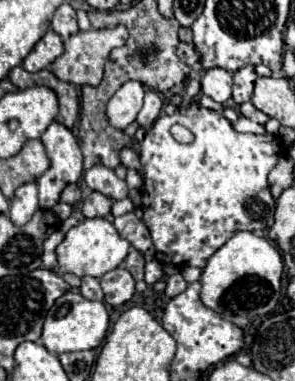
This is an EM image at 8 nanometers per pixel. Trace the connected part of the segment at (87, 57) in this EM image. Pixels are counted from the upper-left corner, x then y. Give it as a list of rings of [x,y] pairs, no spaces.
[[[119,24],[115,28],[105,28],[105,30],[93,30],[91,28],[87,32],[77,32],[65,40],[65,52],[51,64],[51,72],[59,80],[75,84],[75,86],[83,86],[83,84],[99,86],[99,82],[103,78],[103,66],[105,66],[111,50],[117,46],[123,46],[125,36],[129,36],[129,32],[123,24]]]

